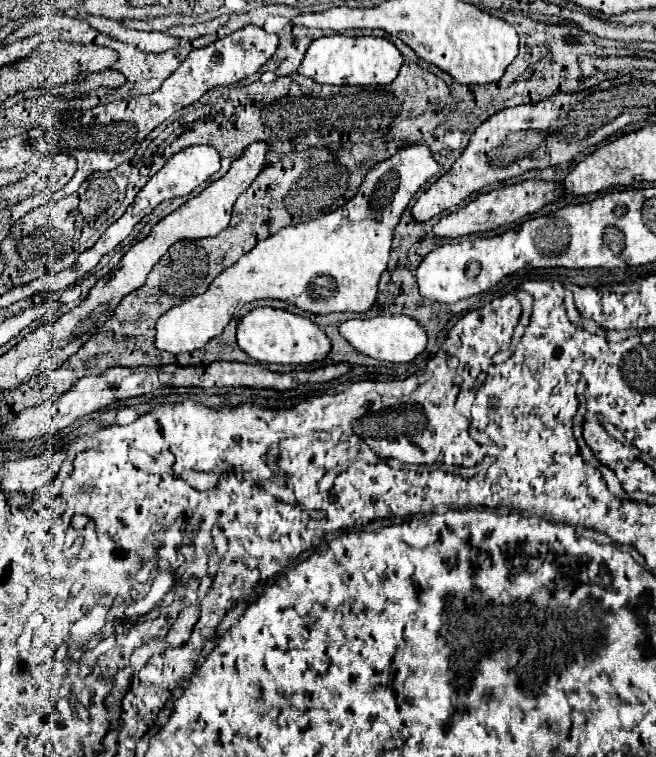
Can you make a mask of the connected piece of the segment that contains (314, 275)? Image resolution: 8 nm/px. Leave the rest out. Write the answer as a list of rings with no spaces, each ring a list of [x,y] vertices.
[[[408,144],[396,150],[394,156],[374,164],[368,174],[364,176],[364,182],[358,190],[358,194],[348,200],[344,206],[340,206],[336,212],[330,212],[322,218],[286,226],[278,234],[260,240],[248,254],[244,254],[236,264],[226,268],[212,286],[196,296],[190,298],[174,308],[170,308],[158,322],[156,322],[156,340],[154,346],[158,350],[166,350],[170,354],[182,354],[182,352],[194,352],[202,348],[210,338],[216,338],[222,334],[224,326],[238,316],[240,308],[254,300],[284,300],[294,306],[298,306],[304,312],[314,314],[332,314],[332,312],[368,312],[372,304],[376,302],[378,294],[378,280],[382,272],[386,270],[390,248],[392,248],[392,232],[408,206],[410,198],[440,170],[432,150],[424,144]]]

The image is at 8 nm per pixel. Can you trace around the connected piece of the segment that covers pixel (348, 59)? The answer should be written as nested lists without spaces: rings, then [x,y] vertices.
[[[324,36],[312,42],[306,58],[300,66],[300,74],[312,78],[318,84],[344,84],[346,78],[354,76],[354,86],[378,86],[392,82],[402,66],[402,54],[386,38],[374,36]]]

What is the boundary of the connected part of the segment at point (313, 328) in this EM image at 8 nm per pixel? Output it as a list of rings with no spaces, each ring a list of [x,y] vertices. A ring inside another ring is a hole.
[[[254,308],[238,324],[238,346],[258,362],[274,364],[312,364],[320,362],[330,354],[328,336],[308,318],[276,308]]]

